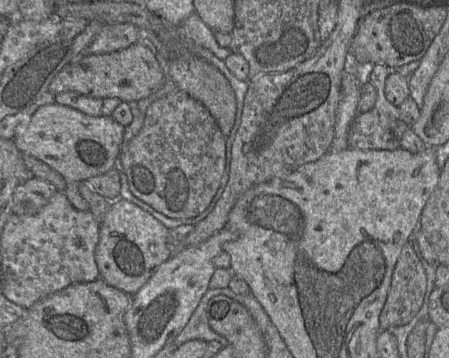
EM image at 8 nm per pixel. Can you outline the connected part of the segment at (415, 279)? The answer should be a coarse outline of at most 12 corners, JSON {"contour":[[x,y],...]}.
{"contour":[[408,241],[395,265],[380,330],[409,323],[427,286]]}

